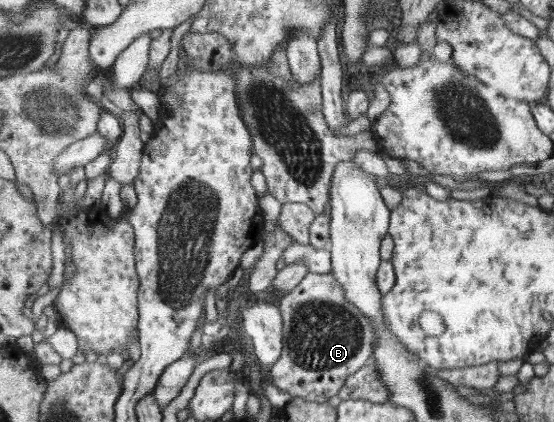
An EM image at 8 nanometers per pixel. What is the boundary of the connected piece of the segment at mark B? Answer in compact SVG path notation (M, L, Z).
M334 272L310 273L278 302L284 320L284 346L280 360L271 367L273 384L292 397L328 402L339 394L348 377L373 356L377 342L374 321L352 304Z

